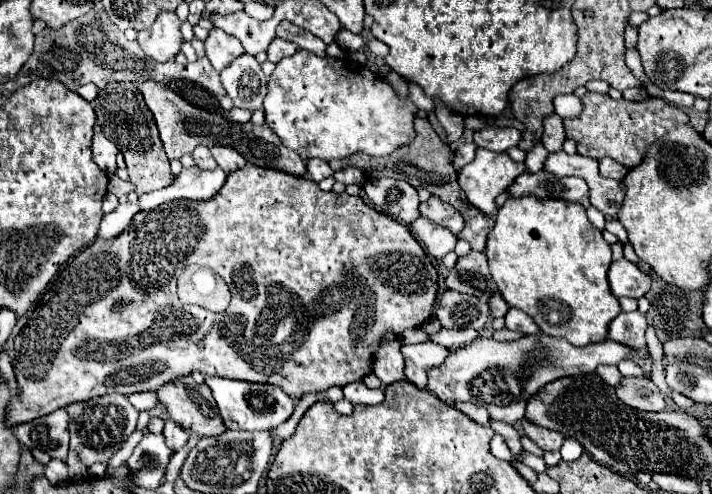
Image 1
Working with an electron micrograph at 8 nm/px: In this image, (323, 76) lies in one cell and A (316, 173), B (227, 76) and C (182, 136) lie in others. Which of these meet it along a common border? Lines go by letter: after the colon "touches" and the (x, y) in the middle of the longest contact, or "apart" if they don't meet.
A: touches (317, 158)
B: touches (266, 92)
C: touches (283, 143)

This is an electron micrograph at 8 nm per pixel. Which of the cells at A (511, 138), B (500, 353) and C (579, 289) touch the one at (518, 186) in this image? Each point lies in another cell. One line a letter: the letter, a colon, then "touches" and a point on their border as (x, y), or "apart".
A: apart
B: apart
C: touches (549, 197)

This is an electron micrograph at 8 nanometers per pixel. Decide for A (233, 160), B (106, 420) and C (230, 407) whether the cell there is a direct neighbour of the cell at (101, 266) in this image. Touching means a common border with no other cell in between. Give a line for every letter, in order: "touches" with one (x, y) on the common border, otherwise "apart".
A: touches (237, 169)
B: touches (97, 396)
C: touches (255, 382)

